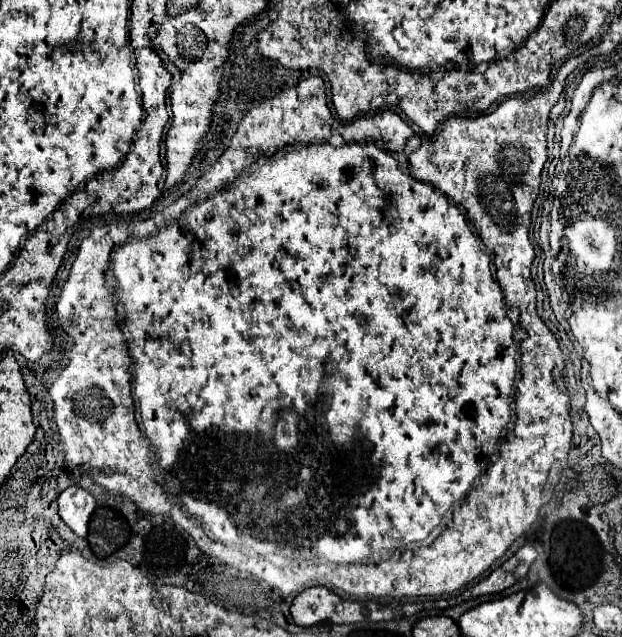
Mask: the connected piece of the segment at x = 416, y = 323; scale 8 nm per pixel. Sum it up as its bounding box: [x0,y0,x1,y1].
[38,55,588,603]

